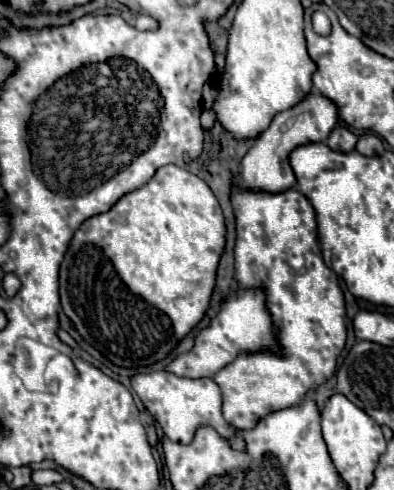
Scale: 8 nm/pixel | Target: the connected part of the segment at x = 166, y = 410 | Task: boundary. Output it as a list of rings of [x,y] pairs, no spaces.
[[[152,372],[152,374],[134,376],[132,388],[140,396],[142,404],[152,414],[152,418],[160,424],[162,432],[172,442],[190,444],[200,426],[210,426],[222,438],[226,438],[234,450],[246,452],[244,438],[236,434],[222,416],[222,392],[220,392],[220,386],[212,378],[184,378],[172,372]]]

